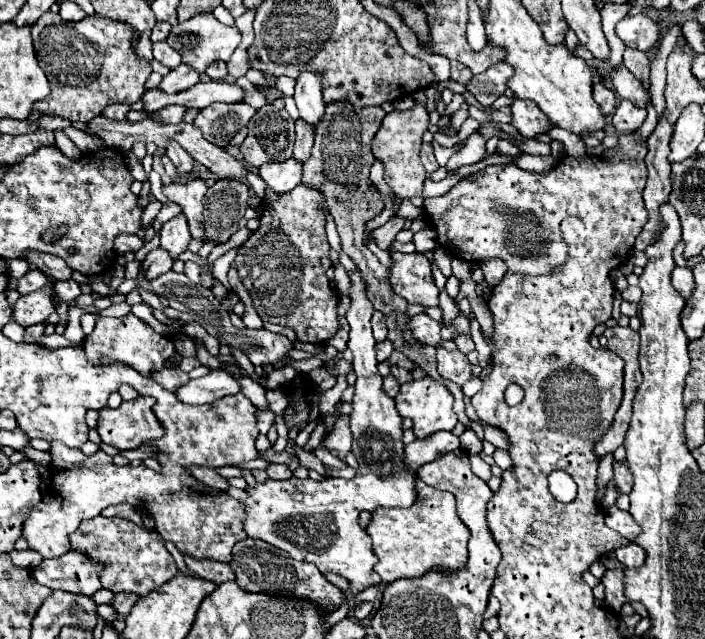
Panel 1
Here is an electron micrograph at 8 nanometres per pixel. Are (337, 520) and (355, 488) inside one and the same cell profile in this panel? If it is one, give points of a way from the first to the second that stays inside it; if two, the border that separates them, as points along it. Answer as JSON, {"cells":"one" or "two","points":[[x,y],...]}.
{"cells":"one","points":[[341,511],[347,505]]}

